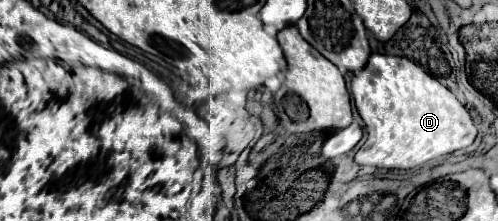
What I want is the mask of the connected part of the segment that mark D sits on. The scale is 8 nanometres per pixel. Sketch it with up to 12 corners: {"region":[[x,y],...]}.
{"region":[[372,53],[350,89],[360,165],[412,169],[476,137],[410,59]]}

